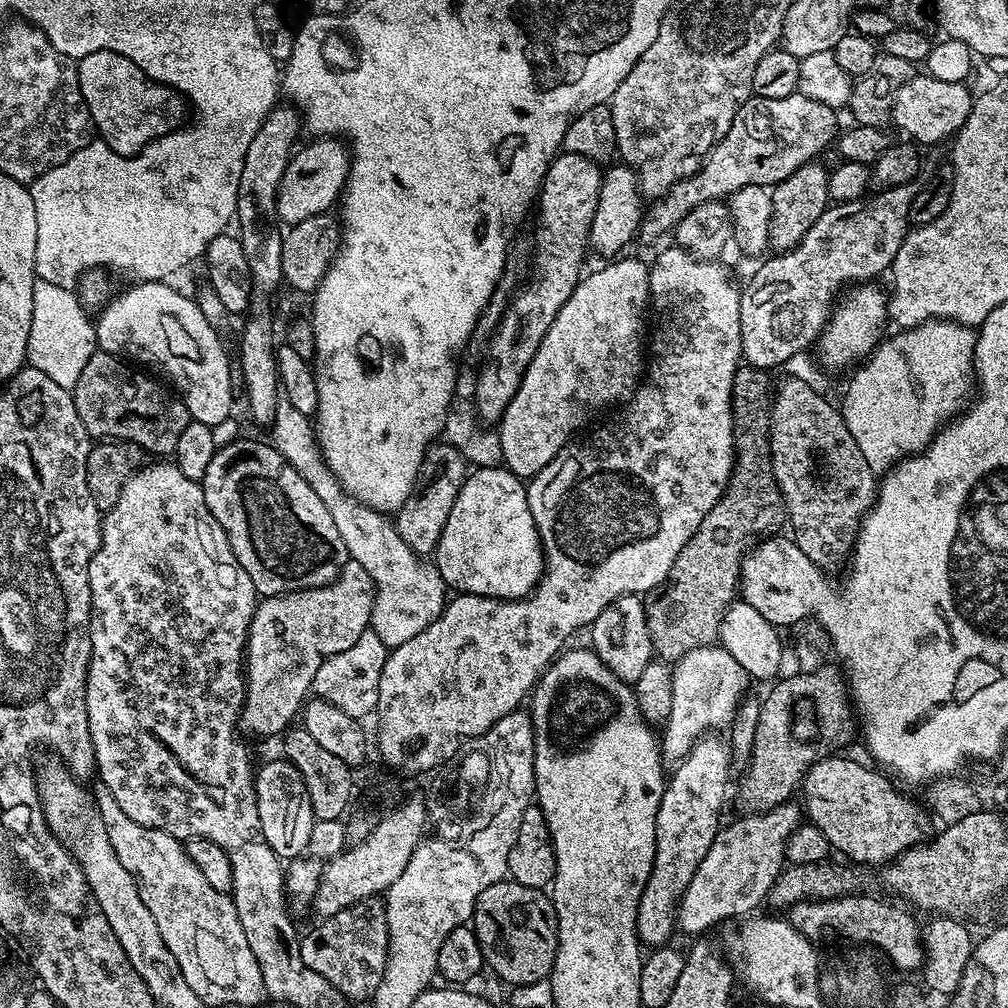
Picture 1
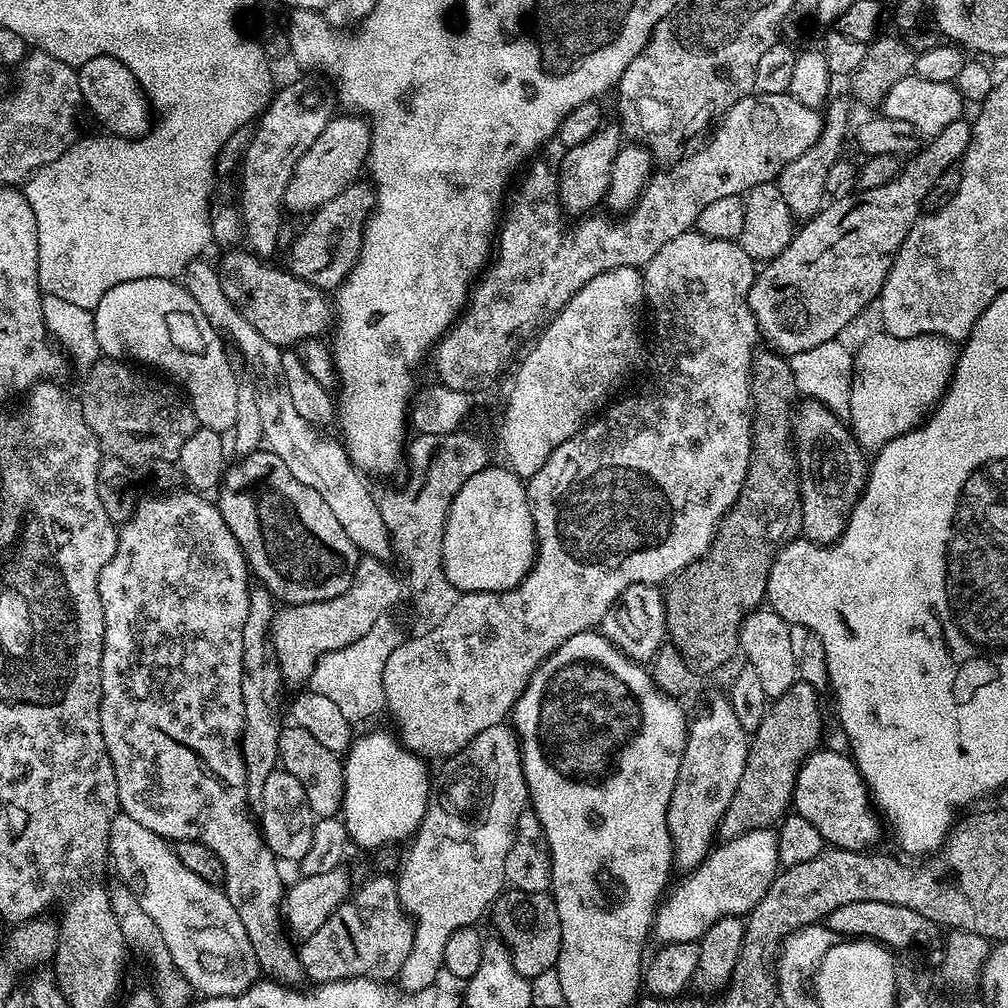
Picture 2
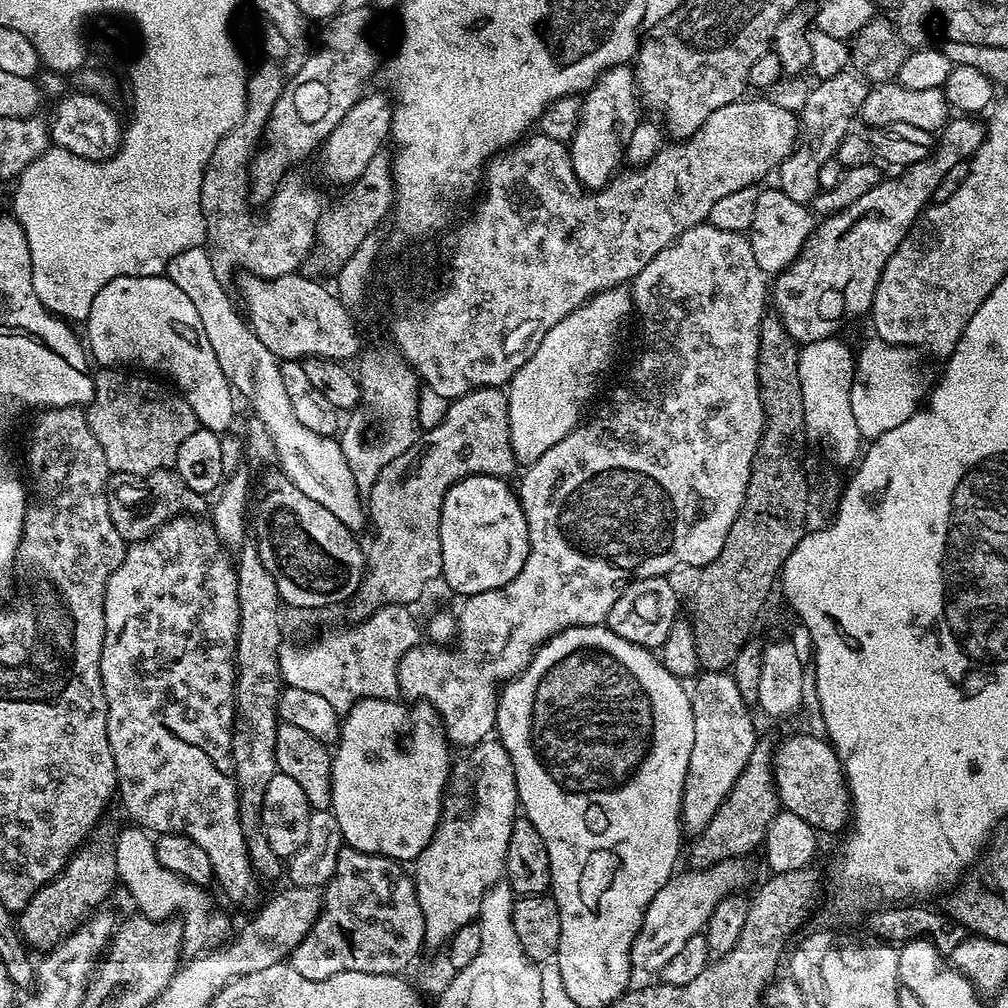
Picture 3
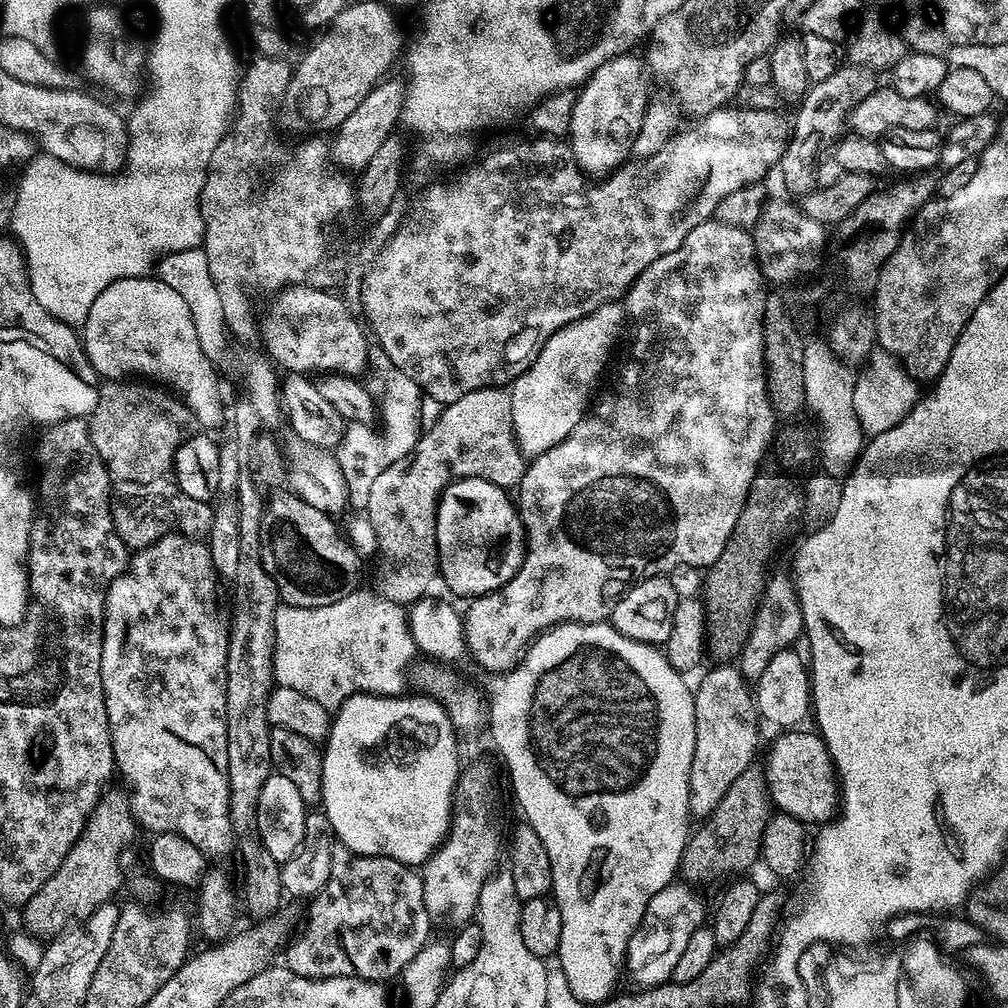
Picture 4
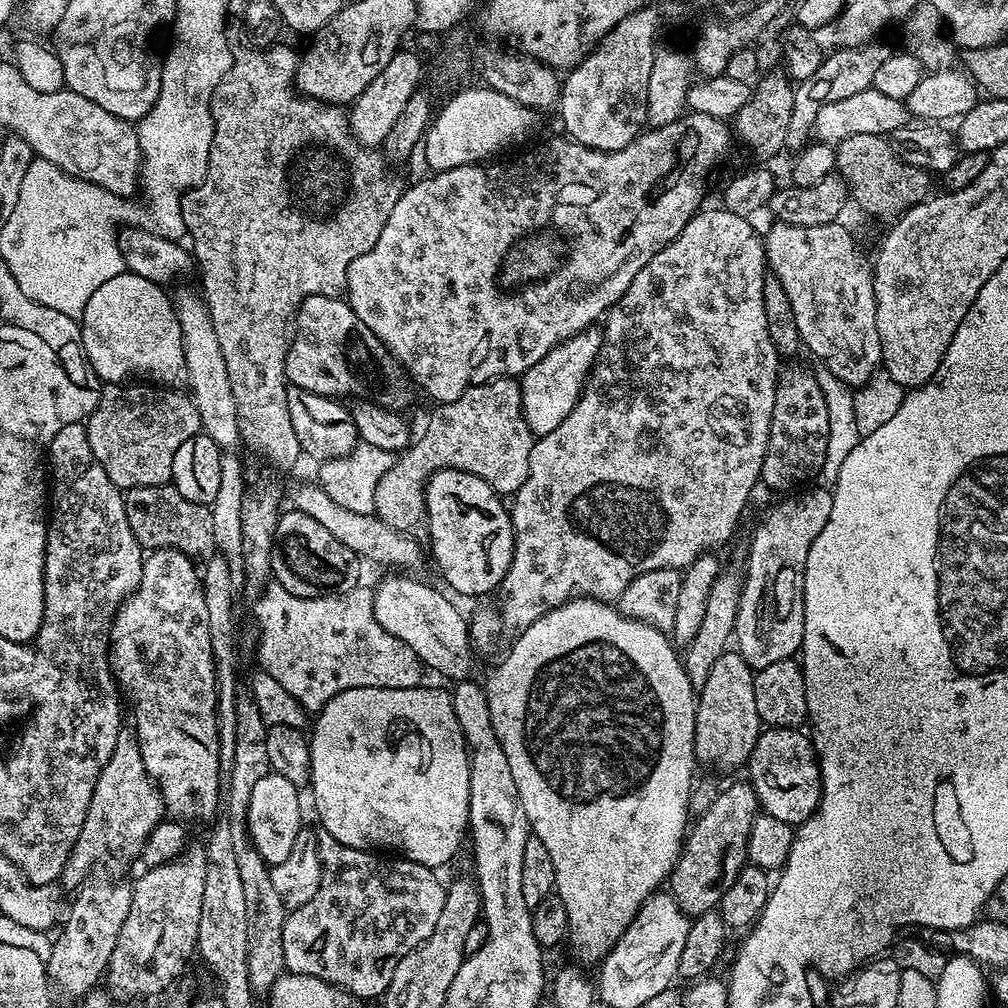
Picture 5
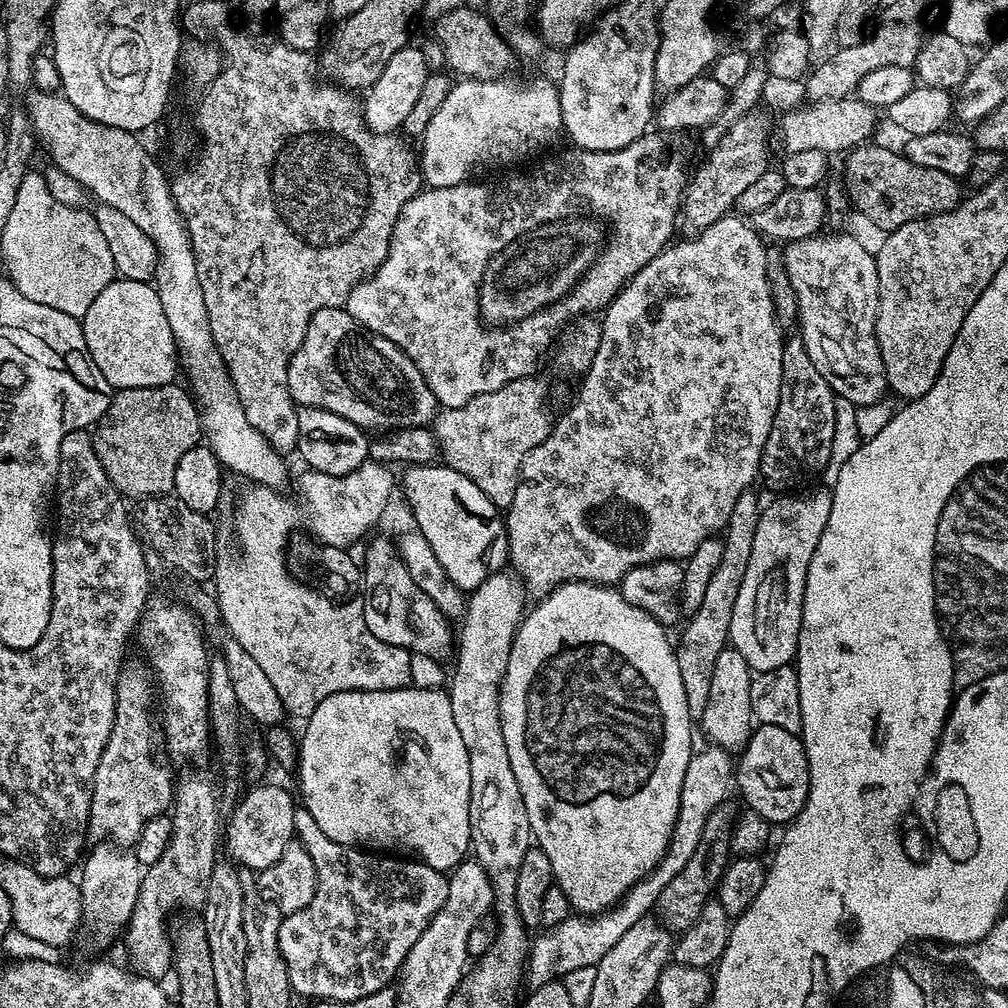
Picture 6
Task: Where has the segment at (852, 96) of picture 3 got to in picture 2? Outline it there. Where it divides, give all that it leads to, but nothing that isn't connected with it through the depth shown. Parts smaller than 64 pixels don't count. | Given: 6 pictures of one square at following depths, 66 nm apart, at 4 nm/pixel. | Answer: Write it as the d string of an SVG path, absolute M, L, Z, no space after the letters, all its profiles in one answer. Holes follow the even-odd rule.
M829 99L826 104L826 111L823 113L824 128L820 132L820 137L794 162L790 162L781 170L778 177L778 187L786 206L792 211L793 217L797 221L803 222L812 219L826 203L826 174L830 174L830 166L835 160L841 159L844 148L844 135L849 135L850 124L848 128L848 104L847 99L834 100ZM848 103L848 104L847 104Z

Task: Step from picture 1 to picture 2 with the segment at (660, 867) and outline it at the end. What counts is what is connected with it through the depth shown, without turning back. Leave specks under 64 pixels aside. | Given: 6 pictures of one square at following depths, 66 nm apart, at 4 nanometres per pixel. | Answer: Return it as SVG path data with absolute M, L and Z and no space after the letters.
M727 695L710 697L708 705L696 717L691 717L688 740L684 744L682 762L678 766L678 778L674 782L674 794L670 794L668 807L668 829L672 843L672 859L676 868L693 870L699 867L713 849L712 839L717 839L722 814L726 806L730 806L730 798L734 798L734 790L738 790L738 778L742 778L742 770L746 770L749 739L750 733L738 722Z

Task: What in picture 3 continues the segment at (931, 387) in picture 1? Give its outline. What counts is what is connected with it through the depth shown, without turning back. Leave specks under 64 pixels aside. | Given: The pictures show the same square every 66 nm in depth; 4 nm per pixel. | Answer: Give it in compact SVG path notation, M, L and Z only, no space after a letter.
M871 339L865 342L860 353L855 353L853 389L850 390L851 409L864 438L875 438L886 434L886 430L894 430L894 426L902 426L902 422L921 407L926 396L924 380L920 377L921 357L911 348Z

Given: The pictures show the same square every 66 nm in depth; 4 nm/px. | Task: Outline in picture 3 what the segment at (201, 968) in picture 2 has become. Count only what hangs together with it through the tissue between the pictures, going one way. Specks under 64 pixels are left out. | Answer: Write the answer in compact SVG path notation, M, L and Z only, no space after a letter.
M130 824L130 827L117 833L115 868L119 883L128 888L137 906L135 909L141 915L151 920L166 920L178 916L183 926L181 951L185 957L195 957L201 950L214 950L229 939L232 932L230 920L213 908L208 890L166 870L158 860L153 837L145 829Z

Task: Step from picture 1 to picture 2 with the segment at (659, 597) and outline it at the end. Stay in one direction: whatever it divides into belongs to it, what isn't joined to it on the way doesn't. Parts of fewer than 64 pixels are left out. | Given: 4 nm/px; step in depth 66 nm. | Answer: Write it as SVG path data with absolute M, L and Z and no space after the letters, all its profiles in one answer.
M775 350L757 351L752 357L748 385L752 395L752 453L744 485L732 509L720 519L708 553L679 573L671 581L672 589L667 589L664 597L667 639L683 653L693 673L716 672L723 664L731 662L732 655L740 652L740 624L748 613L756 611L765 603L772 560L785 542L797 539L802 532L800 477L792 442L792 417L798 391L789 361Z

